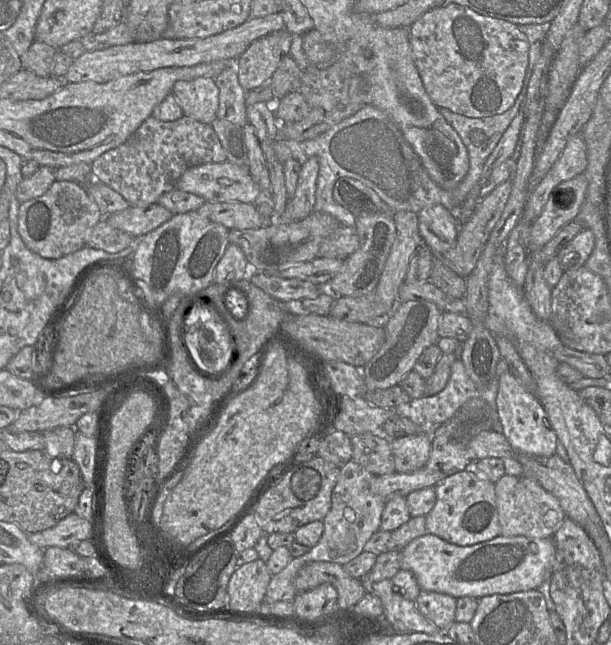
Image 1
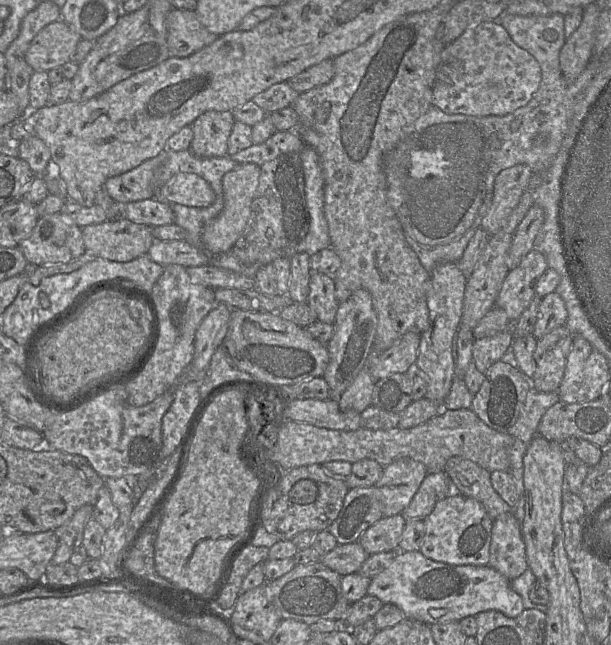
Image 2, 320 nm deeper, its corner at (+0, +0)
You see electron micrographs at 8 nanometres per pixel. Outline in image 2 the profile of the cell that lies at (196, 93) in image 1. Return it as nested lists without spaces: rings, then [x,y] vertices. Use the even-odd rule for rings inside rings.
[[[206,111],[191,124],[193,140],[190,150],[198,157],[222,157],[228,154],[228,140],[231,134],[234,117],[232,111]]]

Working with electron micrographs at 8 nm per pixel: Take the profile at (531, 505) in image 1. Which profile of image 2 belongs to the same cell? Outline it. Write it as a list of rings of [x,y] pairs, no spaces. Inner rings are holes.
[[[513,512],[503,513],[493,521],[488,565],[510,581],[528,569],[521,524]]]

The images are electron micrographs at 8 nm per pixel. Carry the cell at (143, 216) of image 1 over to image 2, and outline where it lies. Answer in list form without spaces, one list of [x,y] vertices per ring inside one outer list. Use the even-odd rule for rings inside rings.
[[[123,217],[82,228],[87,252],[116,262],[129,262],[147,255],[155,242],[151,226],[134,223]]]

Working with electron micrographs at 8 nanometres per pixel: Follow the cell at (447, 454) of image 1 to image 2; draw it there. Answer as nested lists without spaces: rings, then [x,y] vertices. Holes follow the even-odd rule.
[[[444,470],[429,472],[401,514],[406,520],[424,519],[432,512],[437,502],[451,492],[451,480]]]

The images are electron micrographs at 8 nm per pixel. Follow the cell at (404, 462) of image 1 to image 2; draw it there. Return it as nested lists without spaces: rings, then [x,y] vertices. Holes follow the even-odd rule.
[[[407,457],[398,458],[383,467],[374,485],[379,491],[383,517],[401,514],[427,474],[423,463]]]

